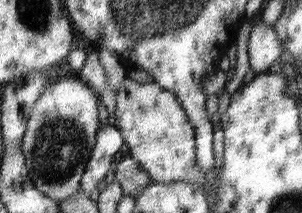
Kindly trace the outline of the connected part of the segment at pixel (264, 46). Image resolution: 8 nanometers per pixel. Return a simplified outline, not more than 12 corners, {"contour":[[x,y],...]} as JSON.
{"contour":[[253,24],[248,42],[253,74],[268,73],[285,48],[272,24]]}

